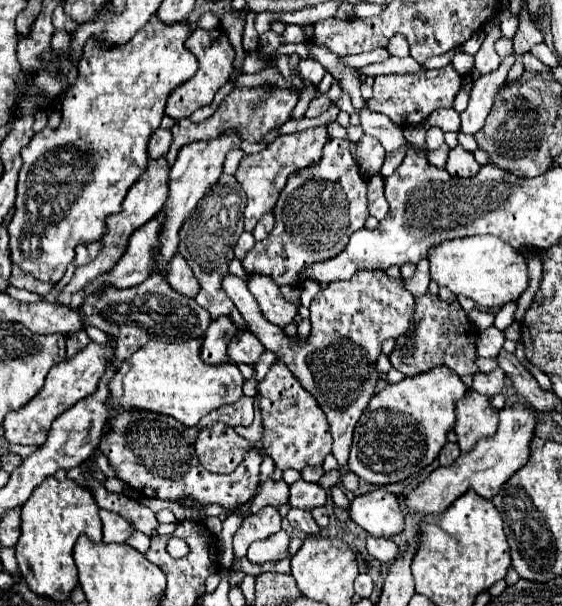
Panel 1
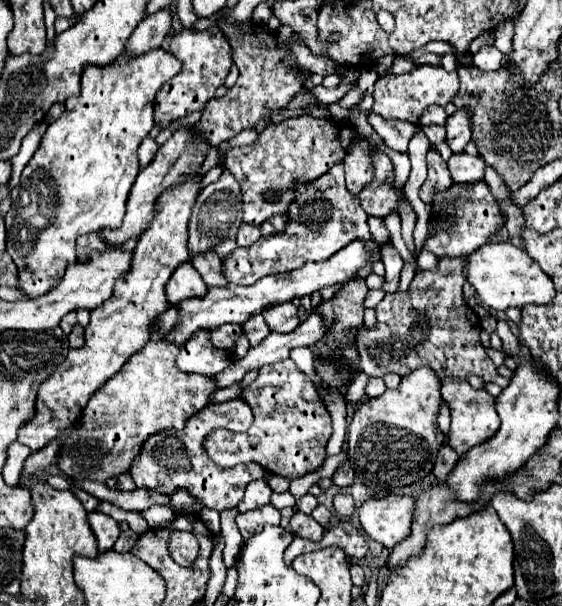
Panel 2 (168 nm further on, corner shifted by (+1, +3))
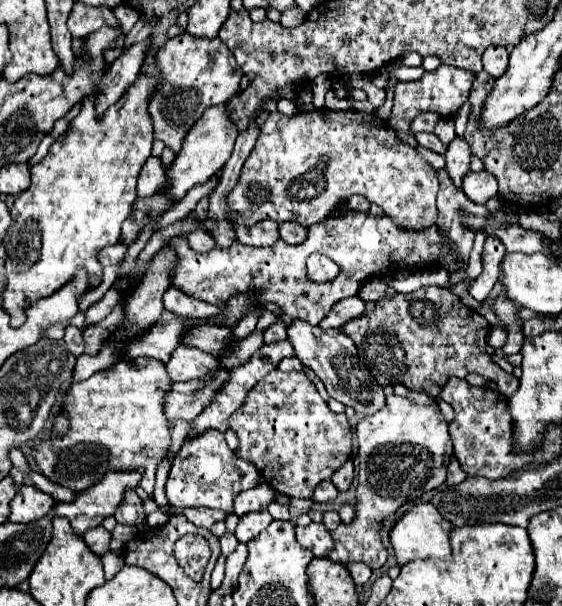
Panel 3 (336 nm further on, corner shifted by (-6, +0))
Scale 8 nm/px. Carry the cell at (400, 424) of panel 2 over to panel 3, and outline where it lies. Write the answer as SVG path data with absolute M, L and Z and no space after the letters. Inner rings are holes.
M410 391L408 397L388 395L386 407L372 417L364 417L358 427L358 487L356 487L356 517L348 524L334 529L334 551L330 561L350 563L362 561L370 569L380 569L388 551L380 539L380 525L394 515L406 501L418 499L426 491L436 489L446 481L446 467L452 459L452 439L448 435L448 421L442 417L438 403L426 393Z

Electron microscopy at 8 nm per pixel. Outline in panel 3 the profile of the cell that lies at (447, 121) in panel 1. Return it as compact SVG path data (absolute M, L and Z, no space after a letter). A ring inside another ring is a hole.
M420 113L414 121L412 121L412 127L410 127L410 133L408 135L416 135L416 133L420 133L420 131L426 131L426 133L432 133L434 131L434 125L438 123L438 119L440 119L440 115L436 115L436 113Z

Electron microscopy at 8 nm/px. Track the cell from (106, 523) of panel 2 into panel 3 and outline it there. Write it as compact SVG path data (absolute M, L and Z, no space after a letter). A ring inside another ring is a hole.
M102 525L100 527L94 527L92 531L86 531L84 533L84 543L90 547L90 551L94 551L96 555L104 555L108 551L108 545L110 545L110 537L112 533L106 531Z

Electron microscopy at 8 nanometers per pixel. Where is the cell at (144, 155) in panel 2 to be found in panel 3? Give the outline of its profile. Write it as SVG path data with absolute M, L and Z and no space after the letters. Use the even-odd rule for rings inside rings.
M150 157L142 171L140 171L140 179L138 179L138 197L152 197L156 195L156 191L160 191L160 187L164 185L164 179L166 179L166 173L160 165L160 159L158 157Z

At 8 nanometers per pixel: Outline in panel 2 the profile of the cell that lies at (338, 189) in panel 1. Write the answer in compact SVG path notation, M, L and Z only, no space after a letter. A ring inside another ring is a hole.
M337 162L325 176L317 178L315 184L297 184L293 204L289 204L289 224L285 232L271 234L249 248L237 248L223 260L225 278L233 284L255 284L259 278L267 274L291 272L291 268L299 268L305 260L327 260L337 250L347 246L355 238L369 240L367 214L347 186L343 162Z

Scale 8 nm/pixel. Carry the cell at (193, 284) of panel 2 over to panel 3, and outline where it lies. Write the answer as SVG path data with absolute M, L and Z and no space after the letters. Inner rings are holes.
M170 287L164 293L164 309L172 311L174 315L180 315L184 319L210 319L210 317L220 315L218 307L202 303L198 299L192 299L176 287Z

